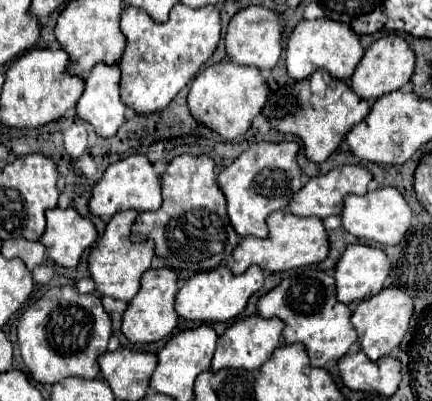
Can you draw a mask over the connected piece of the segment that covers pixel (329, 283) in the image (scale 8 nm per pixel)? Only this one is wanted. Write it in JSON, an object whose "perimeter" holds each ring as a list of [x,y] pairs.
{"perimeter":[[[306,269],[282,279],[280,285],[258,299],[256,309],[260,317],[276,317],[284,321],[284,343],[302,343],[310,363],[316,367],[326,367],[330,361],[338,361],[346,355],[350,345],[356,343],[356,331],[350,325],[350,307],[336,299],[334,279],[318,269]]]}

